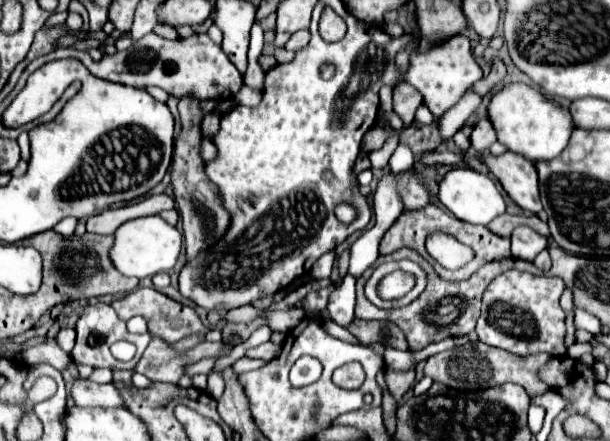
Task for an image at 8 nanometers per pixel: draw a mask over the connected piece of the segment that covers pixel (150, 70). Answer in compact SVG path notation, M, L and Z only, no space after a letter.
M150 34L150 36L136 40L130 46L130 50L118 52L114 56L106 56L100 62L94 62L86 52L80 52L80 50L72 50L72 48L54 50L46 56L38 56L36 60L32 60L28 64L28 68L22 72L16 86L24 86L28 76L32 72L36 72L40 66L48 64L48 60L58 60L58 58L68 58L68 56L78 58L90 70L90 74L96 78L126 84L126 86L138 86L138 88L158 86L158 88L166 90L168 94L174 94L176 98L194 94L200 100L206 100L206 98L228 100L228 98L234 98L242 88L242 74L228 60L222 46L212 42L212 38L208 34L194 34L190 38L176 38L176 40L166 40L156 34Z

